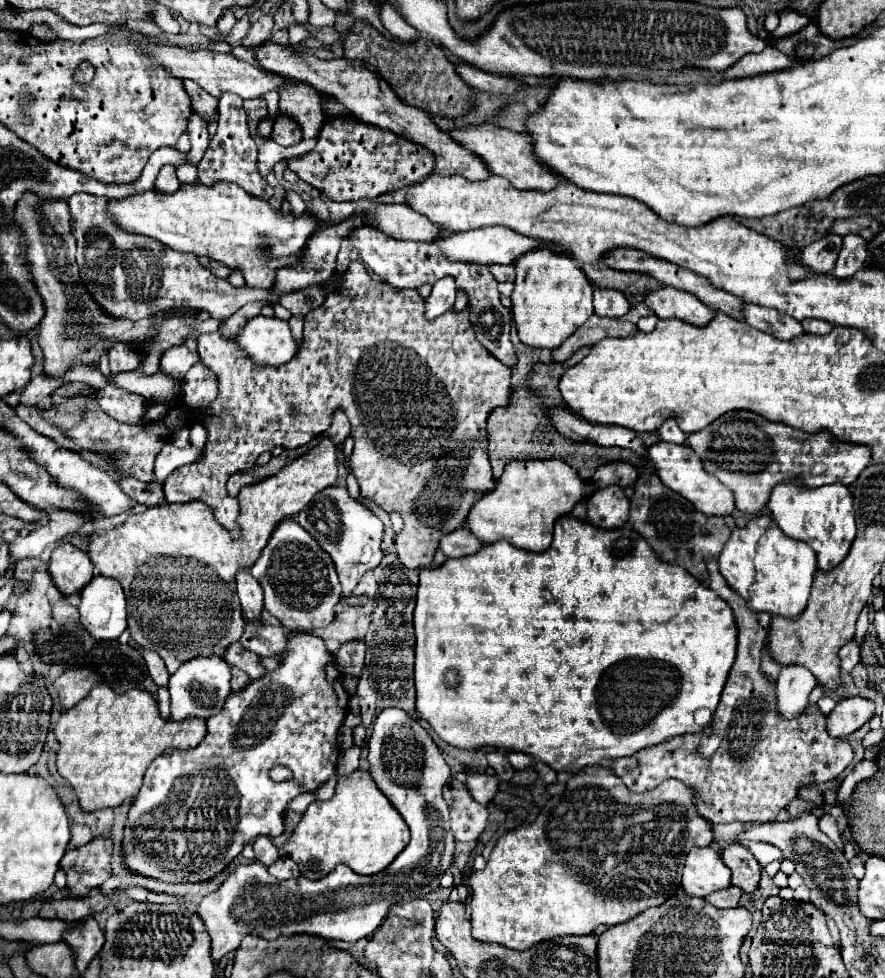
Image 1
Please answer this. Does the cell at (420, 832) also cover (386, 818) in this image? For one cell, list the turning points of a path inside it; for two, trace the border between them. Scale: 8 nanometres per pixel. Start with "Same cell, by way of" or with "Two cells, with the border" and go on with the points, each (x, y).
Two cells, with the border (399, 853), (409, 844), (410, 829), (407, 823), (405, 823), (405, 819), (401, 817), (393, 803), (386, 798), (386, 795), (382, 794), (382, 791)

